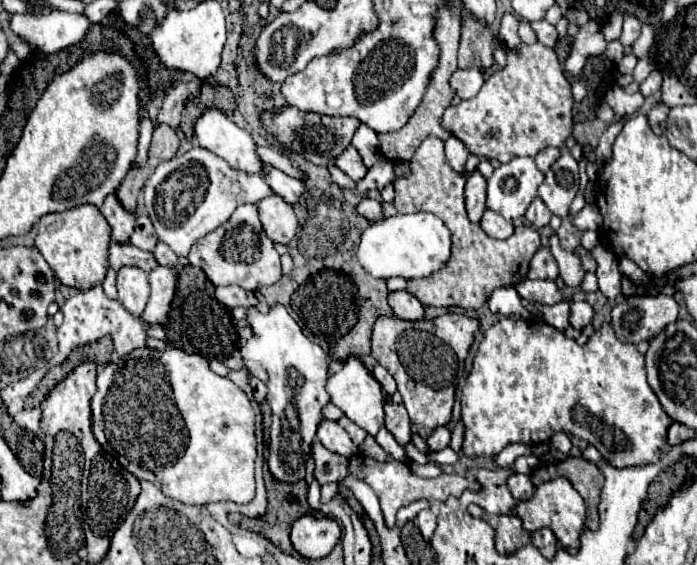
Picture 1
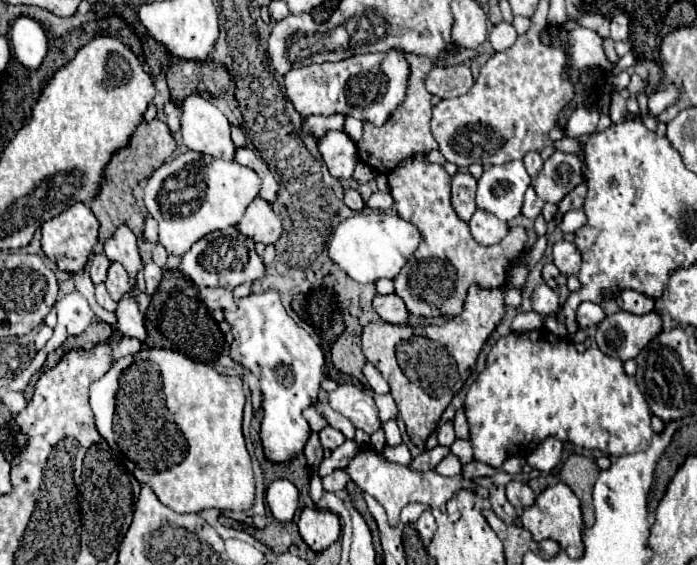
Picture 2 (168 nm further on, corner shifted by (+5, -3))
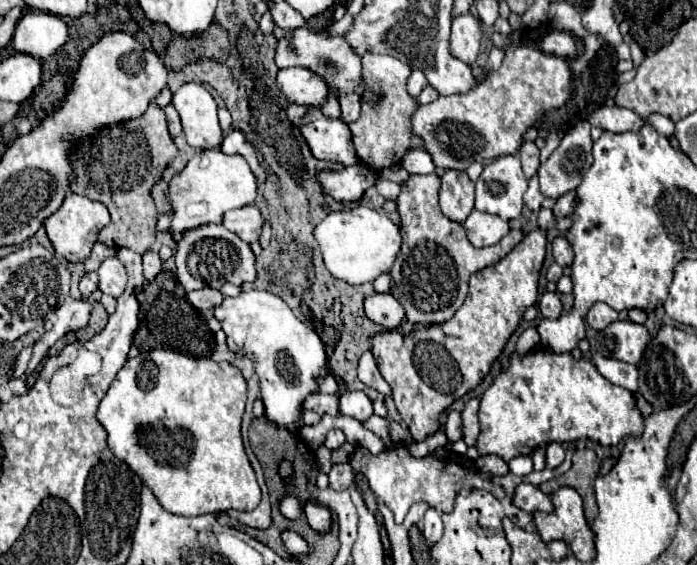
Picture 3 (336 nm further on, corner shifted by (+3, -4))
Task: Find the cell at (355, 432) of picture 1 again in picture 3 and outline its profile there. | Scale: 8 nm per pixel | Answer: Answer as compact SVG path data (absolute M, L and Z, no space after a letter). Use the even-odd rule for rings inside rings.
M311 393L311 395L307 395L307 399L303 401L303 409L311 409L311 411L315 411L315 413L319 413L319 415L325 415L325 413L329 413L329 415L337 415L339 413L339 409L337 409L337 403L339 403L339 399L337 399L337 395L325 395L325 393Z

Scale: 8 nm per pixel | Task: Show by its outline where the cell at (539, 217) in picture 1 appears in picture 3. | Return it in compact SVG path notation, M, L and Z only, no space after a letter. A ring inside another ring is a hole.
M537 175L529 179L529 189L525 191L525 205L531 209L531 211L539 211L541 209L541 203L543 203L543 193L539 191L539 181L537 181Z

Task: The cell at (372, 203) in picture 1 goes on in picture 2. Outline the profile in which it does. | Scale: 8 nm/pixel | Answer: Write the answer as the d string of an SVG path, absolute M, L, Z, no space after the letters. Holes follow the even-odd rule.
M347 190L345 192L345 204L347 204L347 208L351 208L355 212L361 212L365 208L365 202L363 202L361 194L355 192L355 190Z

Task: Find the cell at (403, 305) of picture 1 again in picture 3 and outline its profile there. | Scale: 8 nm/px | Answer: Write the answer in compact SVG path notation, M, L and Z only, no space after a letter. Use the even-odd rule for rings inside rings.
M375 293L365 299L365 315L373 321L383 325L385 329L397 329L399 323L405 319L401 303L391 293Z

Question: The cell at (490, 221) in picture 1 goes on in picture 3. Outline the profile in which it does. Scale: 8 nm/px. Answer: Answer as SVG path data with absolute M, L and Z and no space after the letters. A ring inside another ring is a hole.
M477 209L471 211L471 215L465 219L463 227L465 227L467 239L471 241L473 247L495 245L509 233L507 221L503 221L495 215L489 215L489 213L481 213Z

